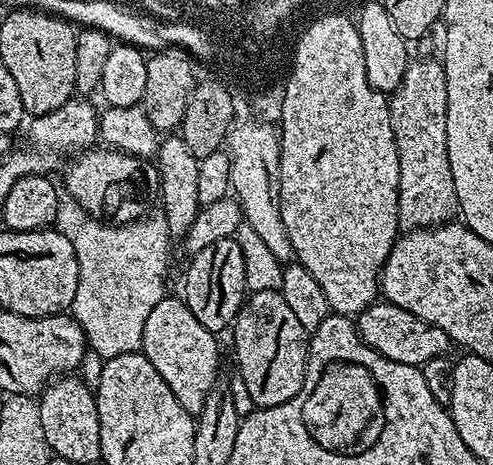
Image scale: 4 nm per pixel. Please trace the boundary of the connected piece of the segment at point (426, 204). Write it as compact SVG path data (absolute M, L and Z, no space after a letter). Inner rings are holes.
M423 57L420 61L408 60L401 83L390 94L391 122L397 143L399 160L399 228L436 229L439 225L450 225L460 216L457 203L457 187L453 187L453 167L449 167L449 147L447 146L447 80L442 60Z

